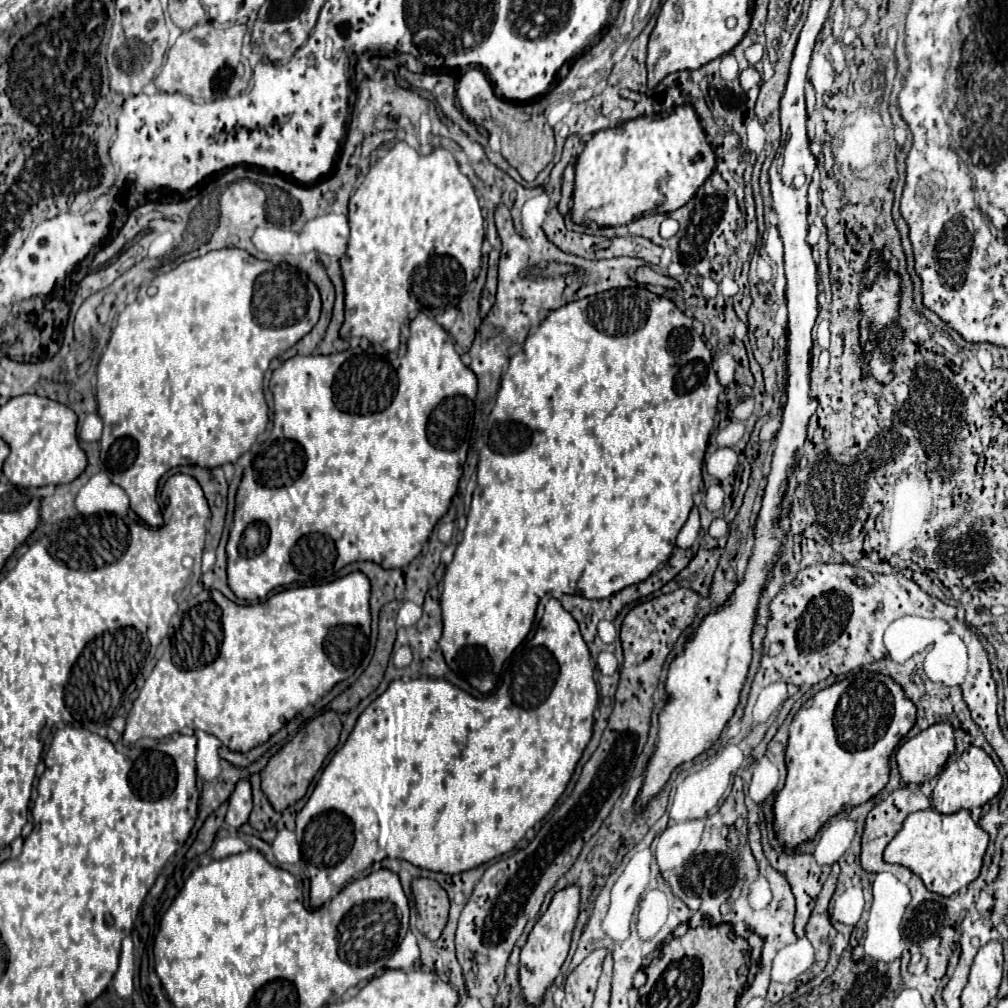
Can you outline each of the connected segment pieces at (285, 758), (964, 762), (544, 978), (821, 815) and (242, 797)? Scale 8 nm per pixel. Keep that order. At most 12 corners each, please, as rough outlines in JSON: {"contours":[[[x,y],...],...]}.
{"contours":[[[326,711],[268,761],[262,791],[278,813],[306,795],[336,747]],[[980,747],[952,755],[932,805],[950,815],[986,805],[1002,775]],[[580,891],[554,895],[520,951],[520,995],[538,1007],[568,955]],[[856,671],[790,723],[778,841],[888,783],[916,707]],[[250,783],[230,797],[226,825],[240,829],[252,811]]]}

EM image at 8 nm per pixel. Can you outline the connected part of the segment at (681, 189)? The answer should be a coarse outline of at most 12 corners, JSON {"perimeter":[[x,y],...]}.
{"perimeter":[[692,105],[594,133],[572,221],[686,205],[716,167]]}

